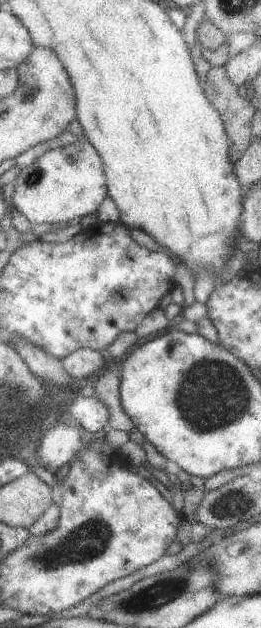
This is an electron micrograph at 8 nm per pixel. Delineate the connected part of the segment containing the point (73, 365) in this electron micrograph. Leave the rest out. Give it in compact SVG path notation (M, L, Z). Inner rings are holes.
M78 348L60 360L62 369L77 382L83 382L88 375L100 371L109 362L102 358L98 350Z

